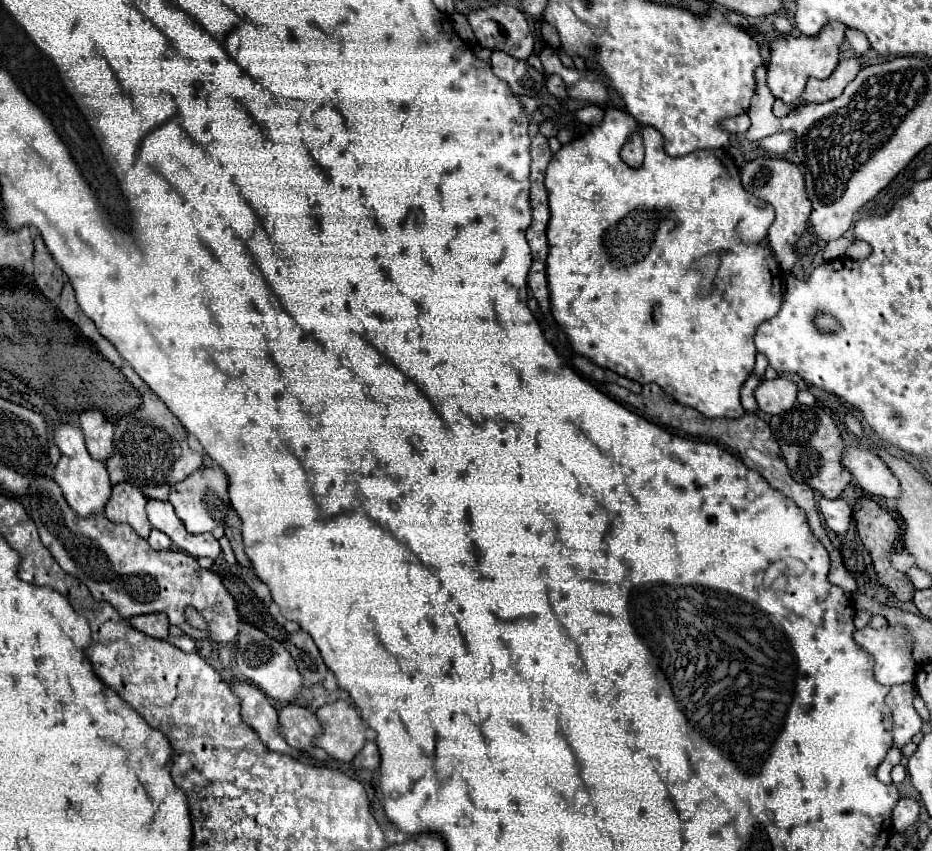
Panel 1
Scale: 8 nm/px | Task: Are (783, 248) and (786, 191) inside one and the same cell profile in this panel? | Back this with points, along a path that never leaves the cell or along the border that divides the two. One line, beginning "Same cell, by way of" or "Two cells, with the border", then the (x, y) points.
Same cell, by way of (780, 245), (787, 233)

